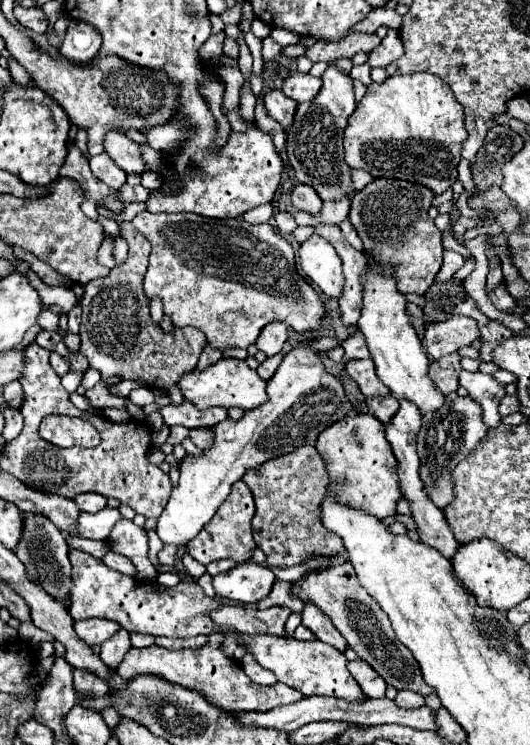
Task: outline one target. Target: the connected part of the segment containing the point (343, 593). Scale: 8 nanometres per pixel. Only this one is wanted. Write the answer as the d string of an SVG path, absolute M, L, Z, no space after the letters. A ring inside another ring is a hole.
M349 561L343 563L343 565L337 565L333 569L329 567L329 569L321 571L321 573L309 573L303 581L295 583L293 591L303 601L315 603L325 615L329 615L329 619L341 631L341 635L345 637L349 647L363 661L367 661L387 681L387 685L393 685L399 691L409 689L409 691L415 691L419 695L435 693L435 689L429 687L423 681L421 669L419 669L415 657L411 655L411 651L403 643L397 641L385 611L373 601L373 597L359 583L359 579L355 575L355 569L353 569L353 565Z

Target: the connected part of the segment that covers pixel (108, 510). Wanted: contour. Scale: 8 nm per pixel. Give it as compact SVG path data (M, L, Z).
M105 507L95 515L89 513L81 513L79 521L77 521L77 535L79 537L87 537L87 539L107 539L113 525L121 519L119 509L113 507Z

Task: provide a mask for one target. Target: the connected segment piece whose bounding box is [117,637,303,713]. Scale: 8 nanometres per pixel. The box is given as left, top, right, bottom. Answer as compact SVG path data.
M209 637L209 645L203 645L199 649L179 649L179 651L169 651L159 645L151 645L145 649L129 649L125 659L117 667L117 673L127 681L143 673L161 675L167 681L201 691L213 705L227 711L235 711L235 713L267 711L267 709L275 709L279 705L291 705L303 699L303 695L297 693L297 689L291 689L289 685L283 685L283 683L275 683L269 687L253 683L243 673L241 665L223 653L221 649L223 641L225 637Z

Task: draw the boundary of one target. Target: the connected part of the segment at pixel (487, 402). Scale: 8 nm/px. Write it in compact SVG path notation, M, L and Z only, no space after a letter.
M461 371L459 383L463 387L467 387L469 397L473 397L475 401L481 403L483 407L483 421L487 423L489 429L495 429L499 425L499 401L505 395L505 385L495 381L491 375L485 373L469 373L469 371Z

